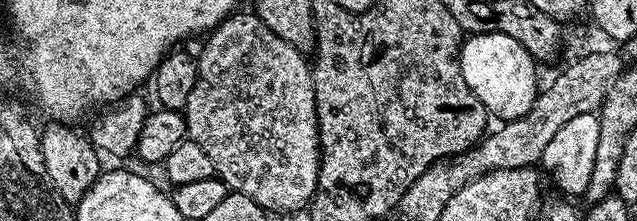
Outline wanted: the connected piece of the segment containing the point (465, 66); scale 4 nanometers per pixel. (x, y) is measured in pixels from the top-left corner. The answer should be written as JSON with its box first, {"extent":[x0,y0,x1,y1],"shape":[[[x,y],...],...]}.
{"extent":[460,32,538,121],"shape":[[[477,32],[469,35],[460,46],[460,65],[462,66],[462,78],[466,86],[482,102],[482,106],[493,117],[501,116],[501,121],[516,120],[526,116],[527,112],[535,104],[538,93],[536,86],[537,61],[529,54],[510,34],[498,34],[497,32]]]}

